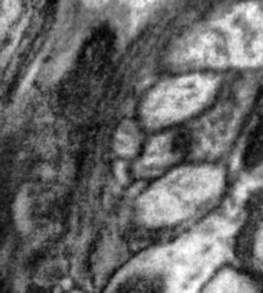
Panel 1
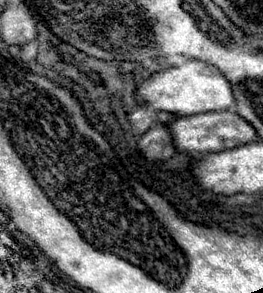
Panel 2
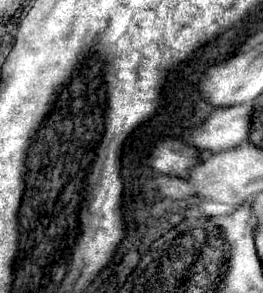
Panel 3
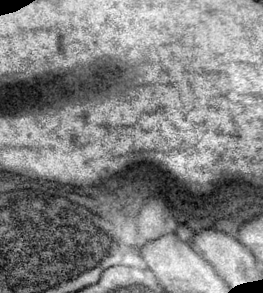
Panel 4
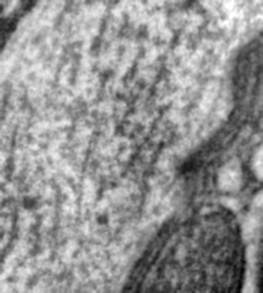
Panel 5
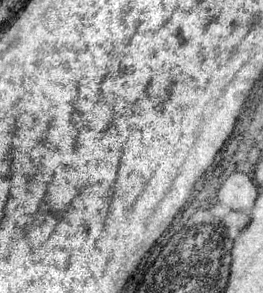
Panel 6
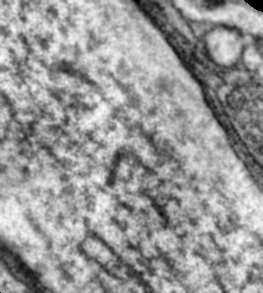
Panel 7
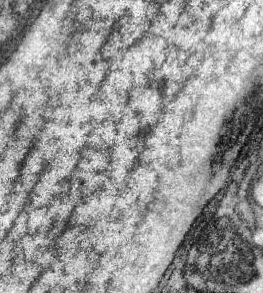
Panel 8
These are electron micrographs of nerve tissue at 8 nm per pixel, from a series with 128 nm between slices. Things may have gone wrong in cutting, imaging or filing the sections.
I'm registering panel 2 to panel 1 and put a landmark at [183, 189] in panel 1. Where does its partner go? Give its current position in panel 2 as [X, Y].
[170, 92]

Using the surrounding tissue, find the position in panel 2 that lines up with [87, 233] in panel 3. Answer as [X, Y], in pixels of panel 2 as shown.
[67, 95]

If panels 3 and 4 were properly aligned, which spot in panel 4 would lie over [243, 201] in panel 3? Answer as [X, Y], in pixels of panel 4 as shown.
[137, 259]

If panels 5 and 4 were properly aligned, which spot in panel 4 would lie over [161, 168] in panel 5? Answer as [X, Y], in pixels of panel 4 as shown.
[138, 177]

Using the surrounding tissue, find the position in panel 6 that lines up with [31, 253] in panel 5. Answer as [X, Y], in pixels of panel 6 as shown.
[15, 252]

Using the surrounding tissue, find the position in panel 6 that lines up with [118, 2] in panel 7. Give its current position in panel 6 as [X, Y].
[248, 84]

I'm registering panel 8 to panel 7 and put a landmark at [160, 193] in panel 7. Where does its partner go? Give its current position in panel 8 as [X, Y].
[102, 192]

